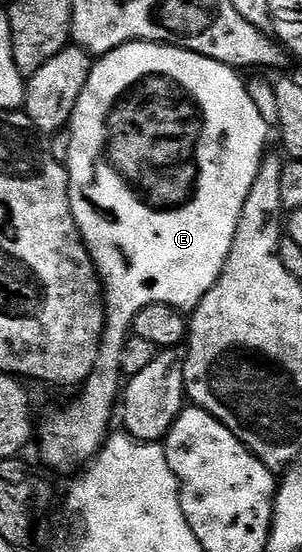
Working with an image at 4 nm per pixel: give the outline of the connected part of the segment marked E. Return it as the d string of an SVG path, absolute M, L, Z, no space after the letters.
M126 43L113 49L108 55L100 55L94 60L89 81L85 89L81 89L77 109L73 109L73 117L69 124L71 132L69 157L65 166L69 181L69 201L75 224L81 233L83 243L87 246L91 260L95 263L95 268L99 270L99 281L103 285L107 324L103 330L101 349L97 353L97 365L93 365L93 373L89 373L86 383L82 384L80 391L83 392L68 407L53 412L44 423L42 420L37 431L37 443L39 439L44 461L59 471L74 472L90 463L103 447L103 442L107 440L112 430L111 414L114 413L115 402L119 399L119 386L125 383L125 377L121 373L121 349L125 349L125 341L129 337L137 313L154 303L167 303L178 309L186 309L185 307L194 309L205 297L205 293L213 289L217 277L223 271L225 261L229 257L229 249L233 245L233 237L237 233L237 221L241 217L245 197L249 197L249 189L253 189L253 181L257 181L257 169L268 150L267 123L262 115L264 112L250 96L244 77L242 79L239 75L242 74L236 68L226 67L223 63L187 51L184 47L169 47L166 43Z

